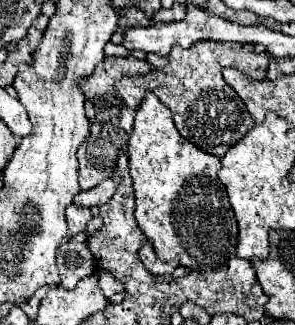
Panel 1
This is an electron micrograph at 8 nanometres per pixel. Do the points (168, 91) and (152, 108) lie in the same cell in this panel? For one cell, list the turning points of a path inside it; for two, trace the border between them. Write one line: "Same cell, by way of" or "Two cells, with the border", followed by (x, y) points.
Two cells, with the border (135, 112), (144, 100), (144, 93), (148, 91), (153, 92), (171, 111), (175, 126), (181, 133), (181, 136), (201, 148), (201, 150), (217, 156)

